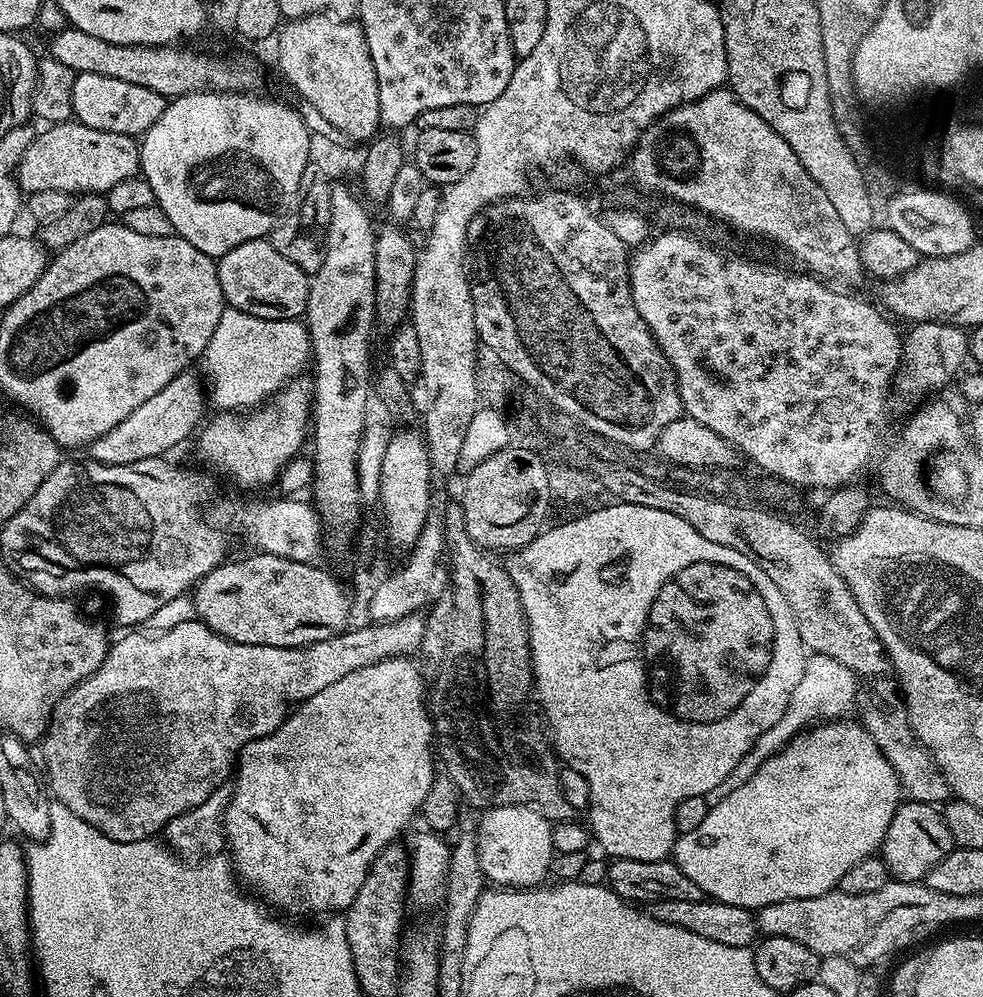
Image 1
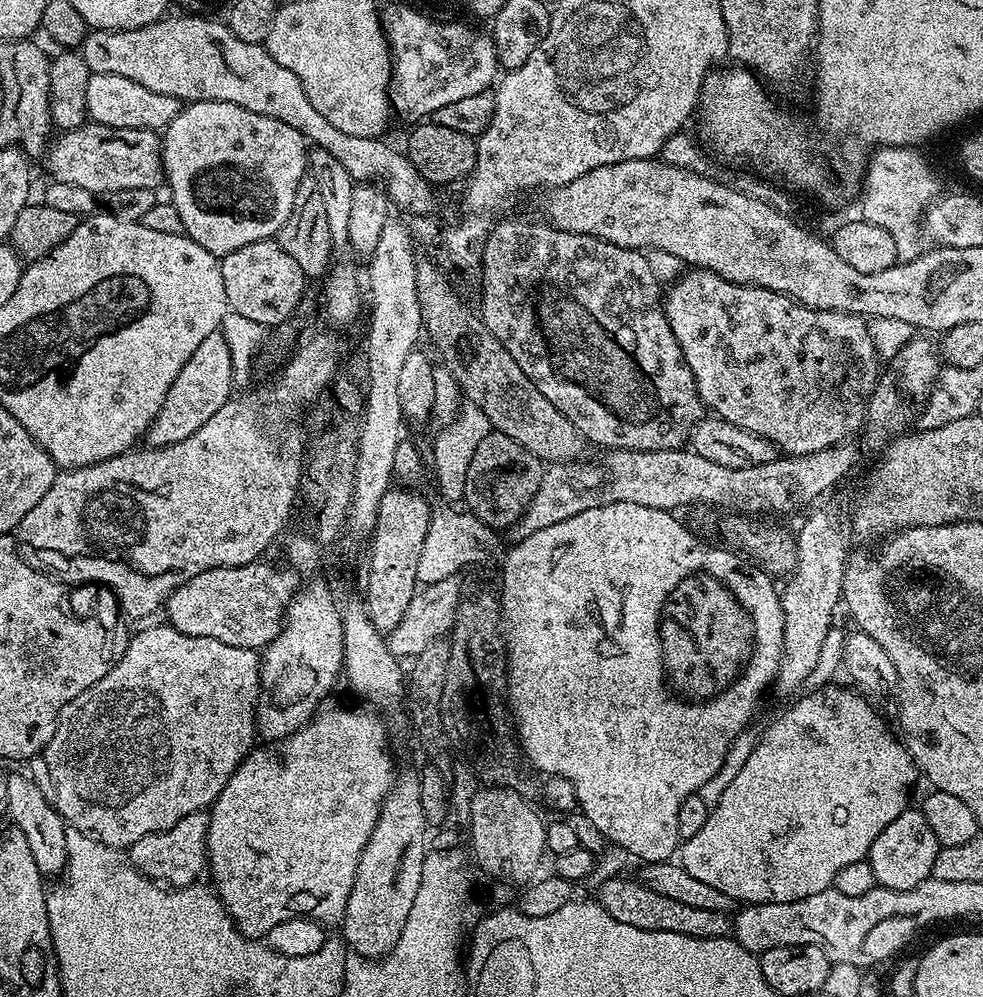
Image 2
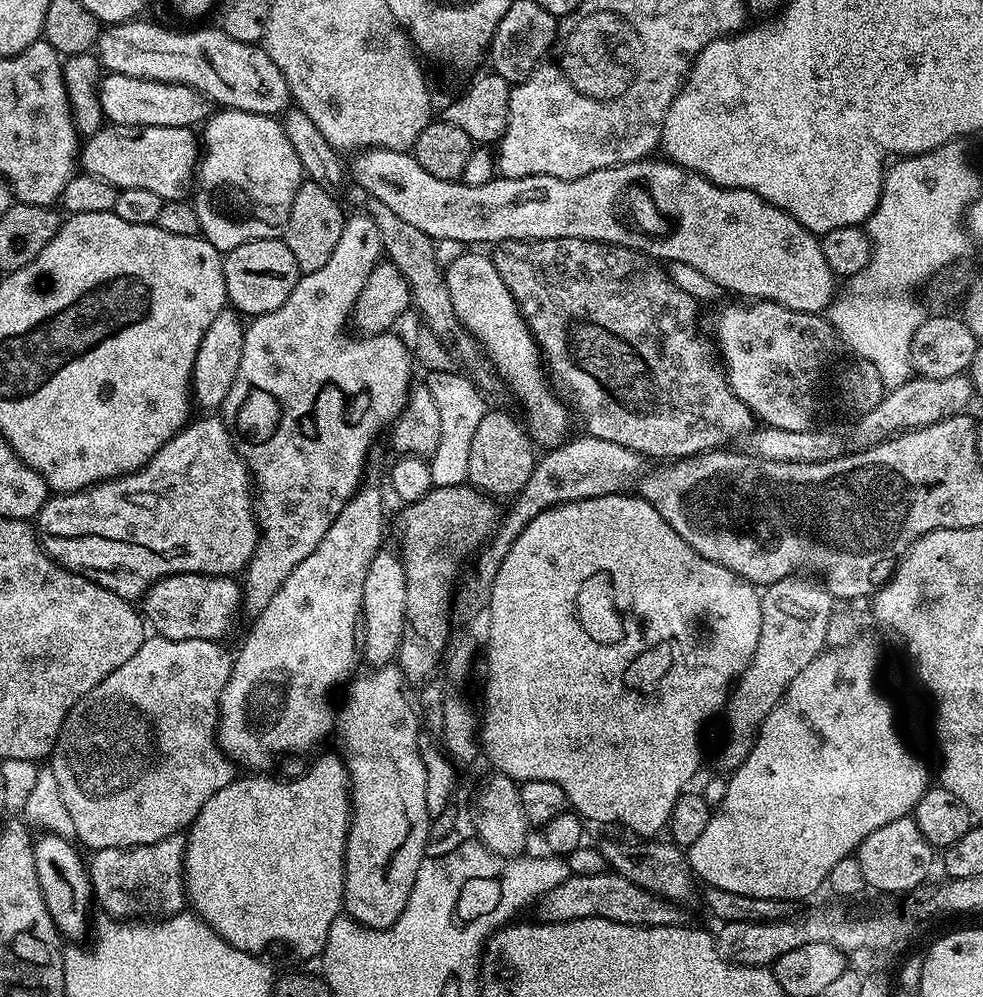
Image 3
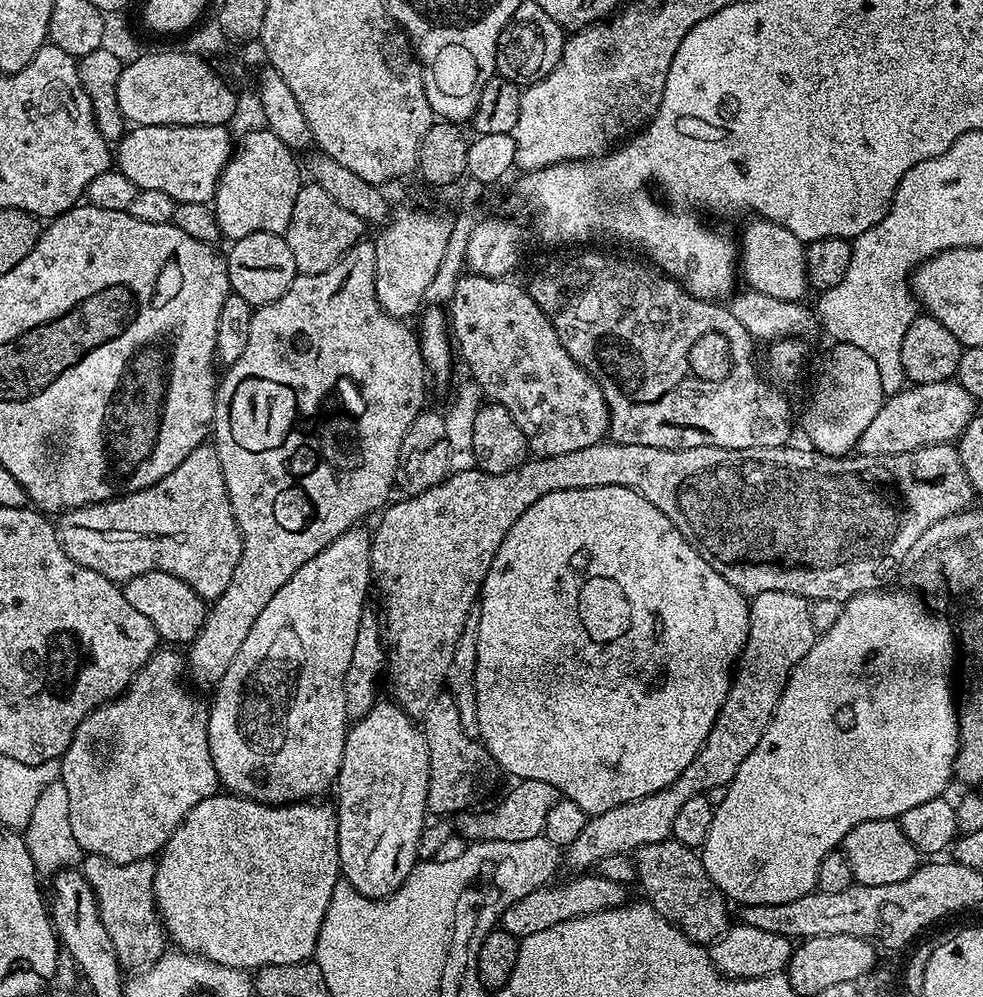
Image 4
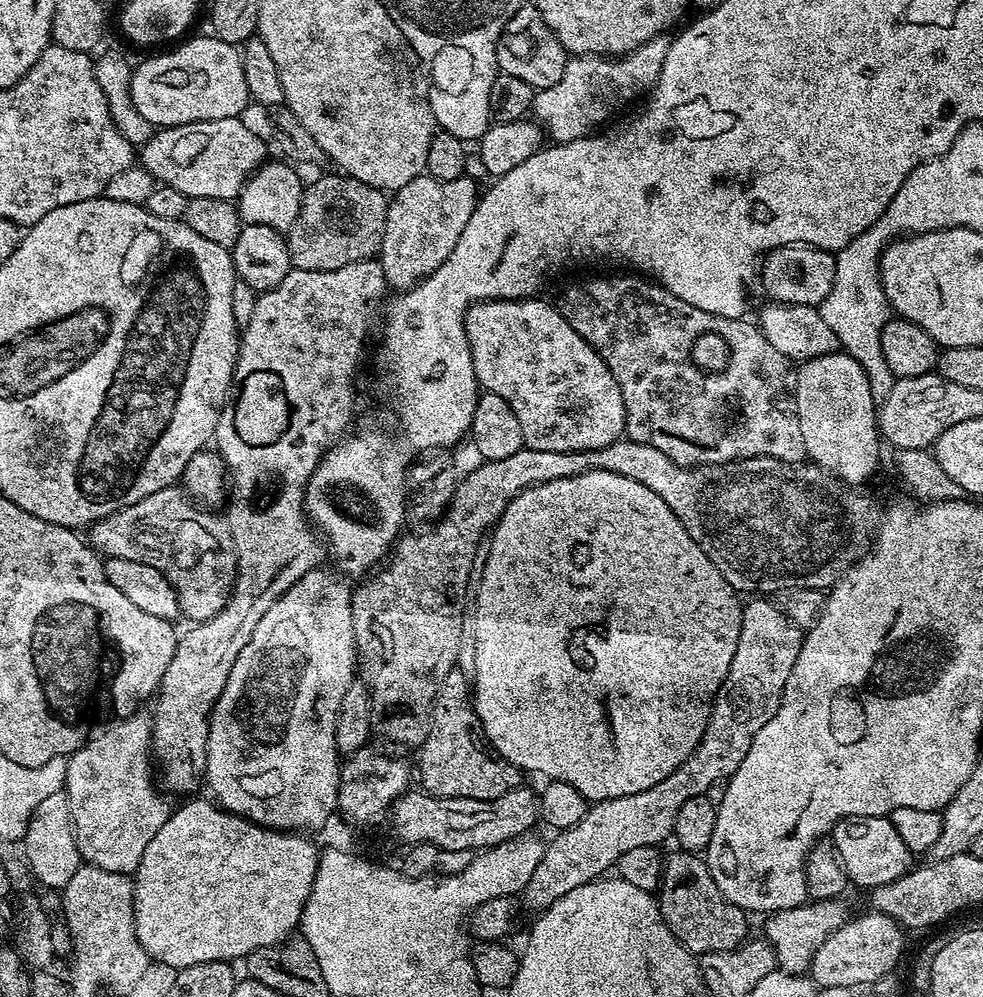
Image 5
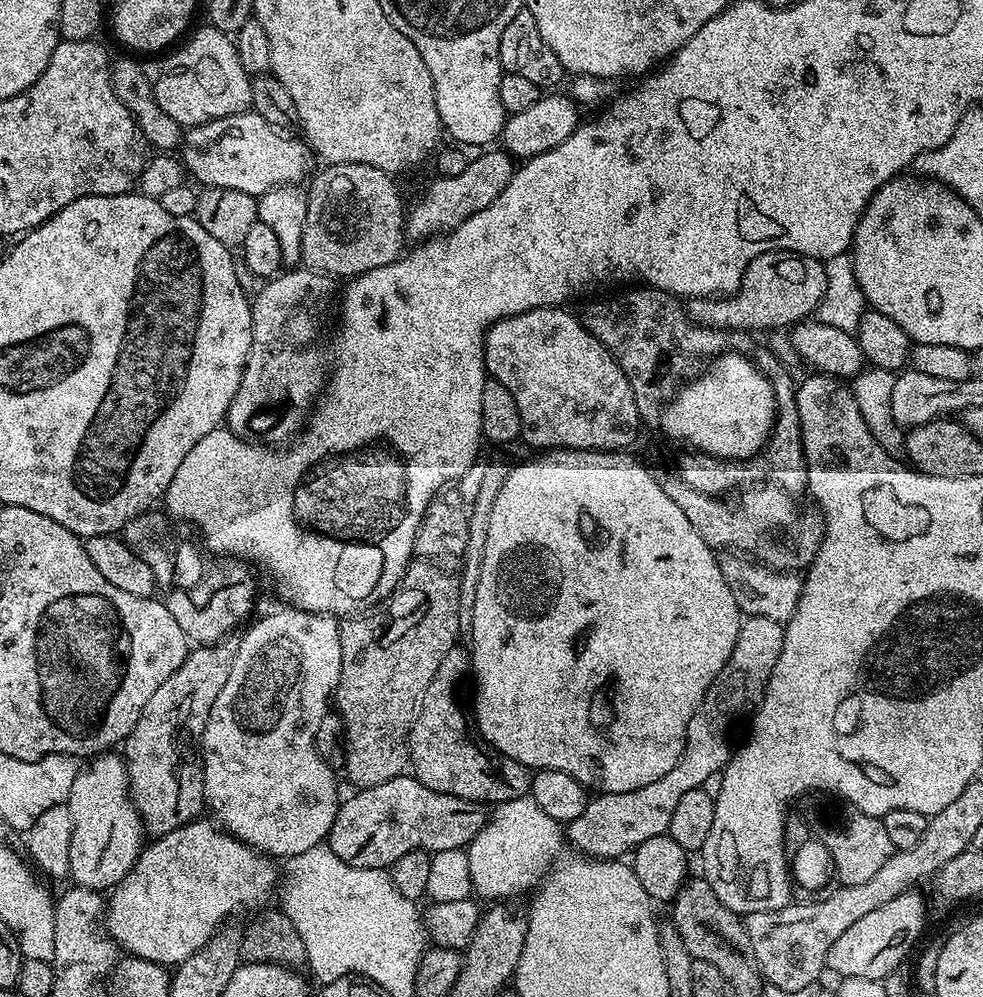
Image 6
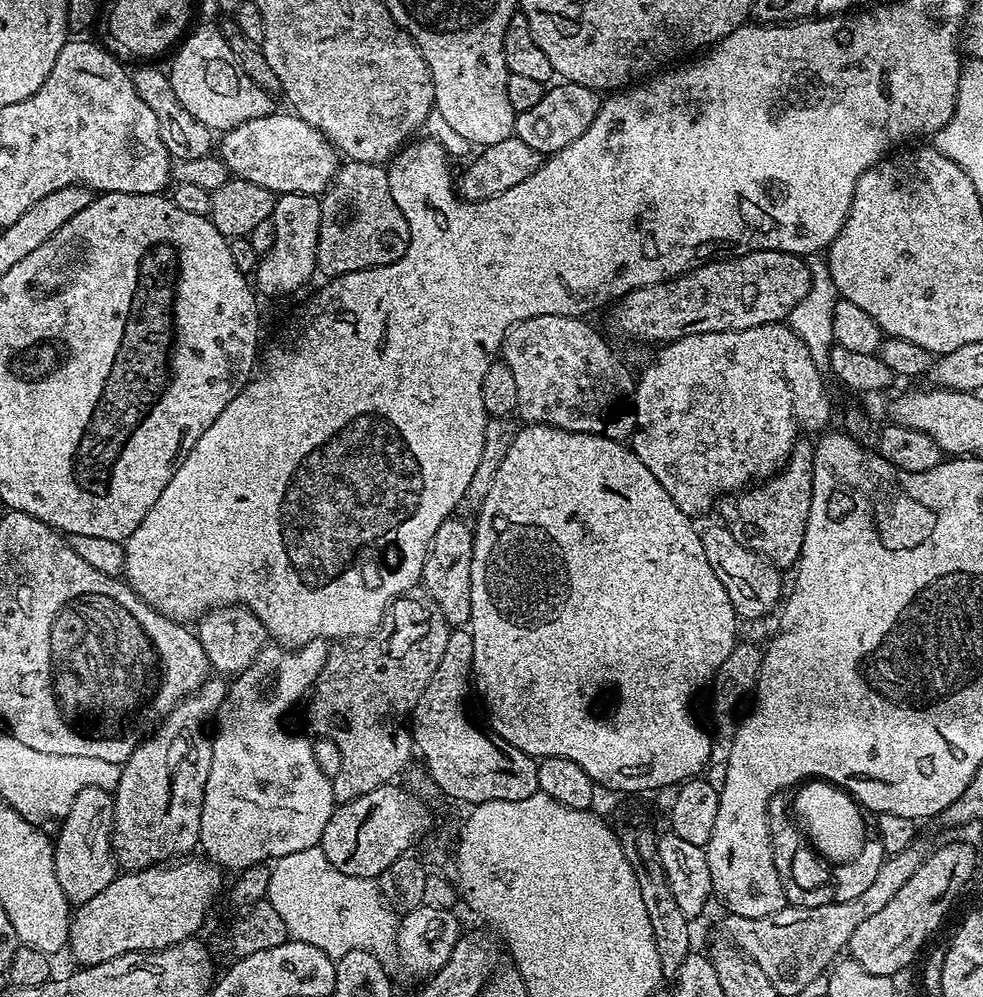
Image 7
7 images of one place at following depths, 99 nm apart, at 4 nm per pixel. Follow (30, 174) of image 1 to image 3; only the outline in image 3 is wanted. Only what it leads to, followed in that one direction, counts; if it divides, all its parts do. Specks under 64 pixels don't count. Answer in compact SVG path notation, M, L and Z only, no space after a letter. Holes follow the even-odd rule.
M108 124L83 141L78 164L87 175L102 178L117 190L154 190L164 201L182 200L193 191L201 155L202 144L193 129Z

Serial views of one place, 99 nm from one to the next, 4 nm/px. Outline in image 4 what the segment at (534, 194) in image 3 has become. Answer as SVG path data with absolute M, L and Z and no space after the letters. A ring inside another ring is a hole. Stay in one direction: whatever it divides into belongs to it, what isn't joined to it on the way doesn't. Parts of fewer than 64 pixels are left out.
M763 218L749 219L744 228L744 237L738 240L738 268L749 289L768 294L781 300L803 301L804 291L809 291L808 275L804 269L805 241L793 232Z

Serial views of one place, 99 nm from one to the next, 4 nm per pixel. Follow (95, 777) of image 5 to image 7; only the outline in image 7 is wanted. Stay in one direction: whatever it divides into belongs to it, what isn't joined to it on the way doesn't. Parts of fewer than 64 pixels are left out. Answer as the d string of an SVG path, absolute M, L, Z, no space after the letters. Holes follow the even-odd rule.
M84 788L70 800L59 821L60 833L54 836L52 849L54 874L58 874L58 886L62 886L69 905L85 904L94 894L106 890L118 875L116 857L112 855L113 799L113 793L106 789Z

